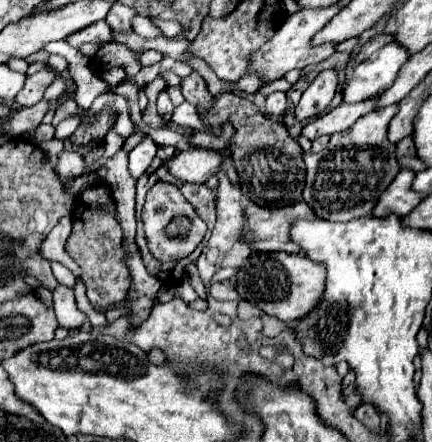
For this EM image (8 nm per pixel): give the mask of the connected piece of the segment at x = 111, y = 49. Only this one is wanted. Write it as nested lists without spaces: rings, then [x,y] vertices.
[[[108,42],[104,46],[98,48],[96,52],[96,60],[100,62],[102,68],[114,68],[114,66],[122,66],[128,76],[134,76],[142,66],[138,60],[134,60],[130,56],[132,52],[124,46],[124,44],[118,44],[118,42]]]

